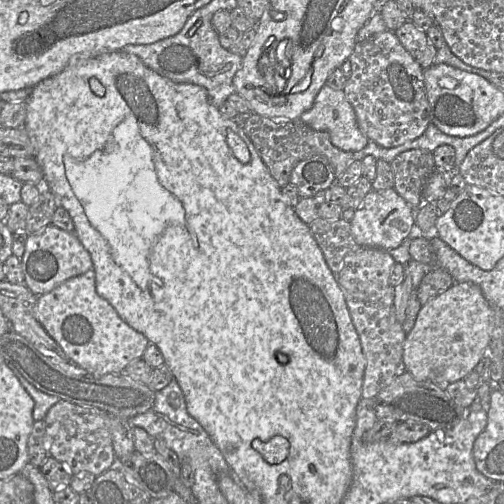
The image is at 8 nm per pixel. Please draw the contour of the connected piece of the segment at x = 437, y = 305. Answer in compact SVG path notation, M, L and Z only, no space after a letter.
M472 282L455 283L421 307L403 344L402 370L409 372L417 381L432 381L441 386L463 380L474 371L484 357L491 341L492 329L493 307L486 300L480 287Z

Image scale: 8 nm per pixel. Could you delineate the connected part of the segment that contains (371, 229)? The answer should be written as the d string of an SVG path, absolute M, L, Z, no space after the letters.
M394 188L371 190L355 210L350 221L355 241L361 247L393 249L406 239L413 225L412 207L396 192Z

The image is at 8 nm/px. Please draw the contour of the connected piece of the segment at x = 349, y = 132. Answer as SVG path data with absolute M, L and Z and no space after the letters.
M325 84L317 94L312 107L300 116L300 121L316 131L327 132L331 143L343 150L357 152L369 143L359 129L355 111L343 90L334 90Z

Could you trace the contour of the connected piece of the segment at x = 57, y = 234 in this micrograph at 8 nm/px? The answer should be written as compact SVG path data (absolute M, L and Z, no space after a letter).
M49 225L38 233L28 234L21 266L25 285L35 295L42 296L60 283L93 269L93 262L75 233Z

